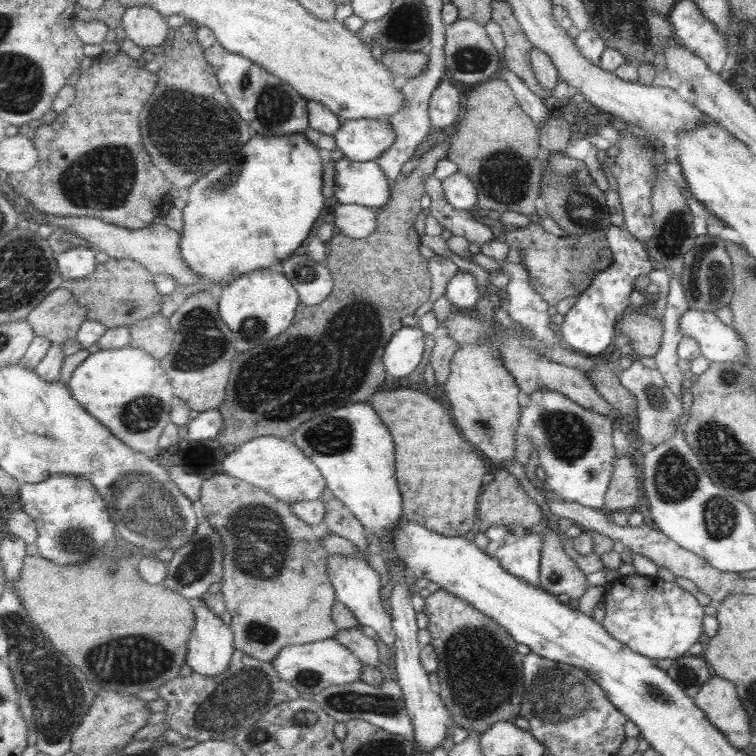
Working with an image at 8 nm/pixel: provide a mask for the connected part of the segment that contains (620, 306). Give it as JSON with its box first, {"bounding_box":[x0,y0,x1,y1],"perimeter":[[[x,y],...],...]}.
{"bounding_box":[560,224,652,357],"perimeter":[[[607,224],[606,241],[612,254],[611,264],[596,273],[587,288],[576,296],[575,303],[562,316],[564,319],[560,326],[560,339],[564,346],[586,356],[596,357],[609,346],[609,342],[618,334],[615,328],[617,320],[629,310],[627,304],[633,290],[633,280],[652,270],[652,262],[645,252],[643,242],[635,239],[623,227]]]}

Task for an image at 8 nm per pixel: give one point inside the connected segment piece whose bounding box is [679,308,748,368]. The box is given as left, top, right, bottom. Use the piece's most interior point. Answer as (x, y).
(720, 343)

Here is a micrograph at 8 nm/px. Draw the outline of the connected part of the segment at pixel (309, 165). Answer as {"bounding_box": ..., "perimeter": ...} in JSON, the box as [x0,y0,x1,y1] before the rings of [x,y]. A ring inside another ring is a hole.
{"bounding_box":[181,133,325,288],"perimeter":[[[297,133],[281,136],[270,136],[255,134],[243,148],[231,160],[227,160],[225,164],[219,166],[215,171],[212,171],[207,177],[199,178],[194,186],[187,188],[184,191],[186,197],[186,206],[182,209],[183,212],[183,240],[181,242],[181,253],[187,259],[187,263],[191,265],[193,271],[201,273],[203,279],[212,280],[219,284],[219,288],[229,285],[241,277],[241,275],[258,271],[259,269],[271,268],[274,262],[281,263],[283,259],[291,257],[295,254],[295,250],[303,244],[303,240],[309,236],[309,232],[313,230],[313,224],[317,222],[317,218],[321,216],[321,210],[325,206],[325,196],[323,196],[323,164],[325,160],[321,160],[319,148],[312,143],[314,134]]]}

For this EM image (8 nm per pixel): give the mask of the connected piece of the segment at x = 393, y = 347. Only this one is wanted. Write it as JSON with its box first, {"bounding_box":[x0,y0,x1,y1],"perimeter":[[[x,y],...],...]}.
{"bounding_box":[384,326,425,378],"perimeter":[[[407,326],[395,332],[387,344],[384,363],[389,378],[406,378],[413,374],[425,356],[425,334],[420,328]]]}

